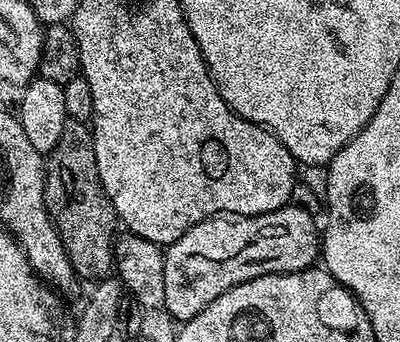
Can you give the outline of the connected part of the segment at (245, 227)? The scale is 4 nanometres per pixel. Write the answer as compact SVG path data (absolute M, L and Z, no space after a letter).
M289 203L278 211L253 217L217 215L190 227L182 239L163 250L166 307L176 323L189 321L218 295L250 279L271 273L297 273L313 268L322 253L322 233L313 214Z

